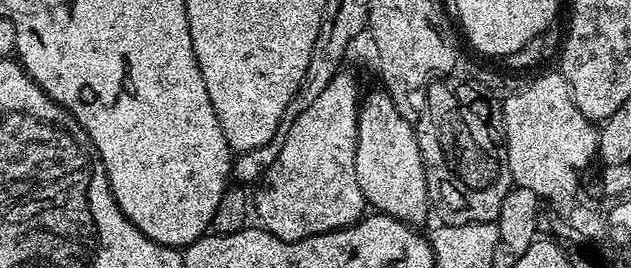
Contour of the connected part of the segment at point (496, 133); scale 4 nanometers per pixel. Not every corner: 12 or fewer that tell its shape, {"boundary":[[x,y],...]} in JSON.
{"boundary":[[441,76],[415,123],[449,226],[496,222],[512,189],[498,98]]}

